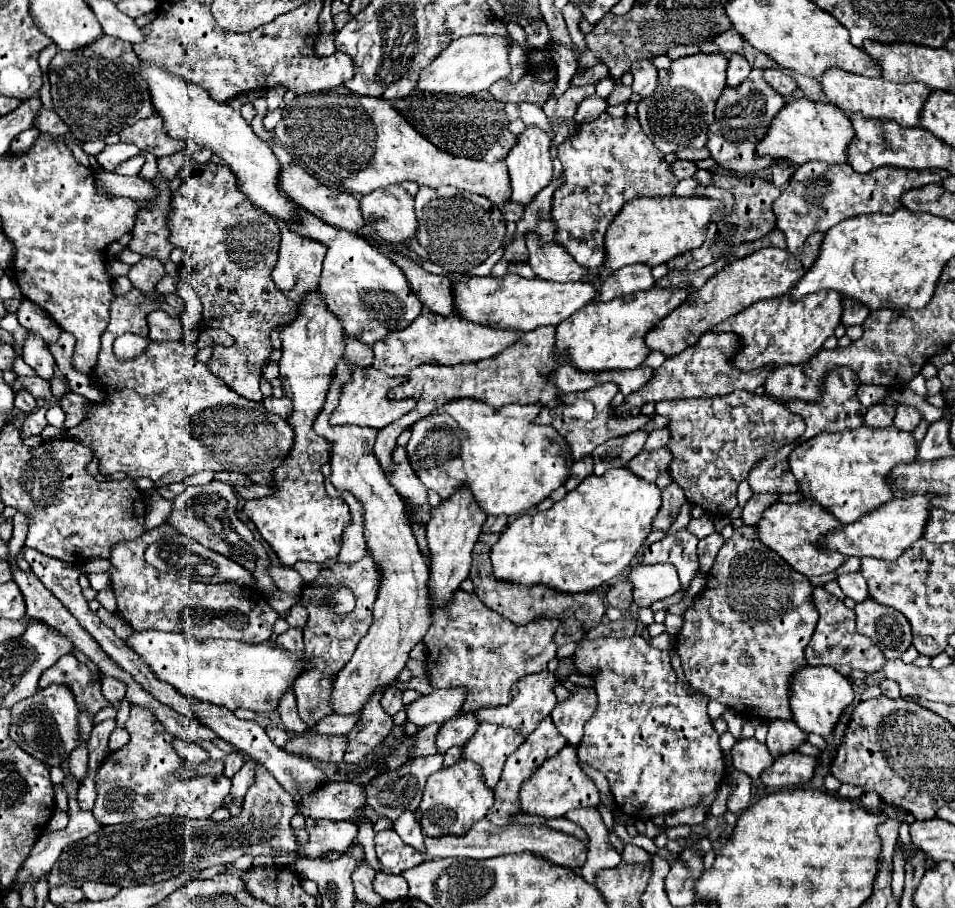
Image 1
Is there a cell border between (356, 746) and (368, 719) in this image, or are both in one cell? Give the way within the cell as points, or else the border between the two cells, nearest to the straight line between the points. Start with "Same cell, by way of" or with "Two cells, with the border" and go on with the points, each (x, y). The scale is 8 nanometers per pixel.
Same cell, by way of (359, 738)

